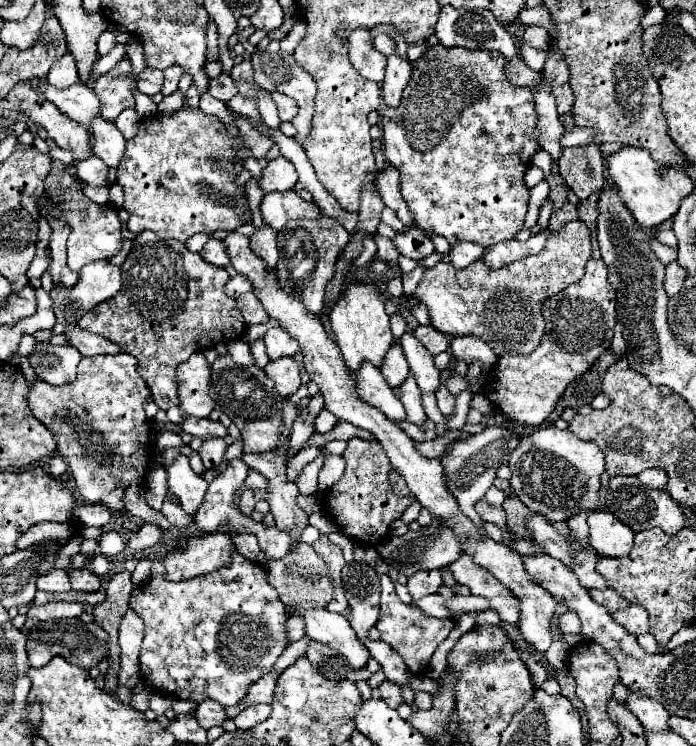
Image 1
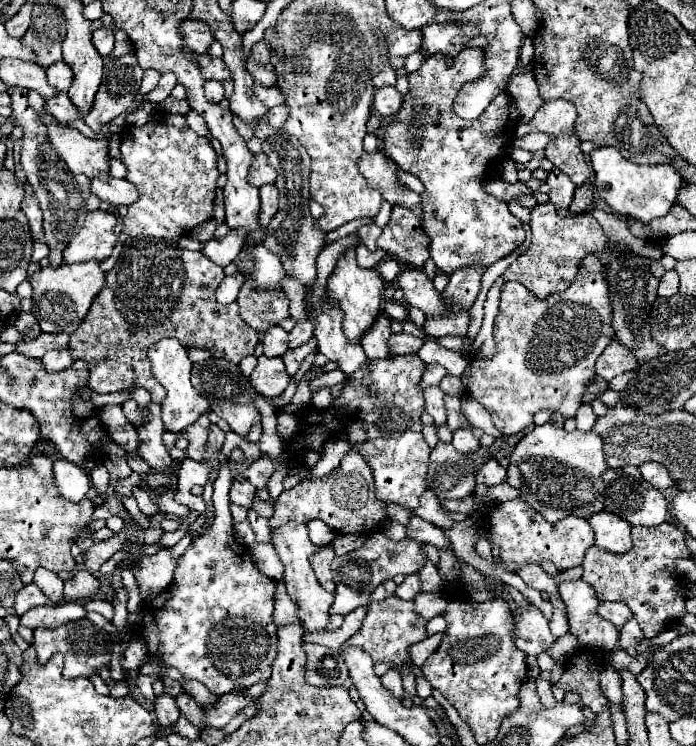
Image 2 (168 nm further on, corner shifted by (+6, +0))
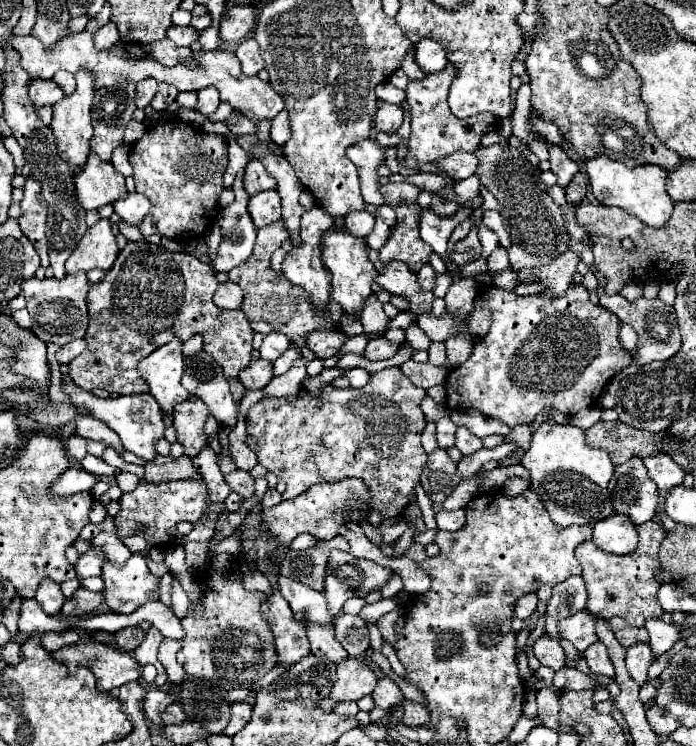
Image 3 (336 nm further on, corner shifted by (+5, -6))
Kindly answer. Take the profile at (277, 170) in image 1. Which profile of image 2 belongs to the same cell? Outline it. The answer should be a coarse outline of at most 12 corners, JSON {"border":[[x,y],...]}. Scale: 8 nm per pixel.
{"border":[[257,153],[251,163],[249,183],[263,187],[275,183],[275,169],[265,153]]}

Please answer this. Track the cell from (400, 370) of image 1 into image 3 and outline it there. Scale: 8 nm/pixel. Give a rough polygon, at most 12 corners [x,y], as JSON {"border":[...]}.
{"border":[[376,295],[362,307],[360,321],[366,333],[384,331],[388,317]]}

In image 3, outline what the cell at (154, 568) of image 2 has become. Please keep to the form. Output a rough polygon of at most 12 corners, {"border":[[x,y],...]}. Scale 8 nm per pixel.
{"border":[[134,553],[102,565],[104,603],[132,613],[160,589]]}

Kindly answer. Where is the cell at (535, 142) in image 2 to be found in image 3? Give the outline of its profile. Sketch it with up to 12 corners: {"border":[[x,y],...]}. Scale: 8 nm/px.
{"border":[[456,151],[436,167],[456,181],[474,175],[478,161],[472,153]]}

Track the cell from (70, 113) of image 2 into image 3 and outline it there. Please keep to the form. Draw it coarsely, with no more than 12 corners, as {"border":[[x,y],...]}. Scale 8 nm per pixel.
{"border":[[30,79],[28,93],[36,107],[64,97],[54,79]]}

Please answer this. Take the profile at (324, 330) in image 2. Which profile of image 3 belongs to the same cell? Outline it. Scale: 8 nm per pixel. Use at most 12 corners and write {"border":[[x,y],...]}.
{"border":[[322,207],[302,215],[300,245],[284,257],[284,275],[324,311],[330,275],[322,233],[334,225]]}

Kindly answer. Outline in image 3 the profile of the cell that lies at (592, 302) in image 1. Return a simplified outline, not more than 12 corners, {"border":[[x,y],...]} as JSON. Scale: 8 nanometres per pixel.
{"border":[[580,283],[484,289],[490,331],[450,409],[508,427],[576,415],[630,365]]}

